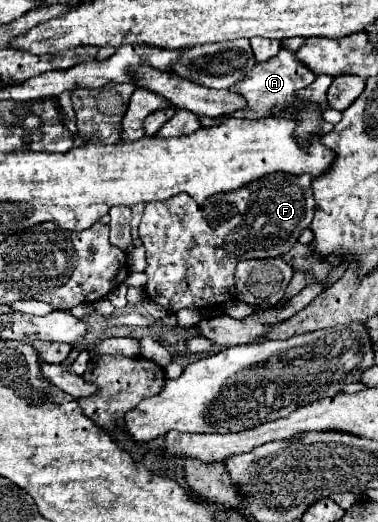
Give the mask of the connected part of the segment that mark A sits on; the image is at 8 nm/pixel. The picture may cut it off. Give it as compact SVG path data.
M281 48L281 52L277 56L269 58L267 62L255 64L251 68L251 72L245 76L245 80L241 80L241 84L235 84L231 88L233 92L237 90L241 96L245 96L245 100L249 104L249 108L245 112L237 112L233 116L237 116L237 118L263 118L263 116L269 116L273 108L281 108L281 106L291 104L295 100L293 98L295 92L307 88L313 80L315 80L315 74L295 58L295 52L289 50L289 48Z

